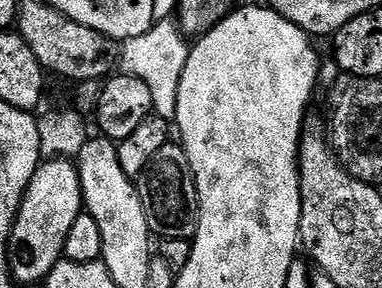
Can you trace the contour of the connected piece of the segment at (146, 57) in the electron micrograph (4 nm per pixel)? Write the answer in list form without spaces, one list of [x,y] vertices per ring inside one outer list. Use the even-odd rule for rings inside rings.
[[[171,18],[159,21],[144,35],[134,36],[121,46],[119,72],[130,74],[146,83],[146,87],[150,88],[150,95],[153,96],[153,114],[169,123],[176,119],[178,84],[181,82],[182,72],[185,71],[189,48],[189,42],[179,24]]]

